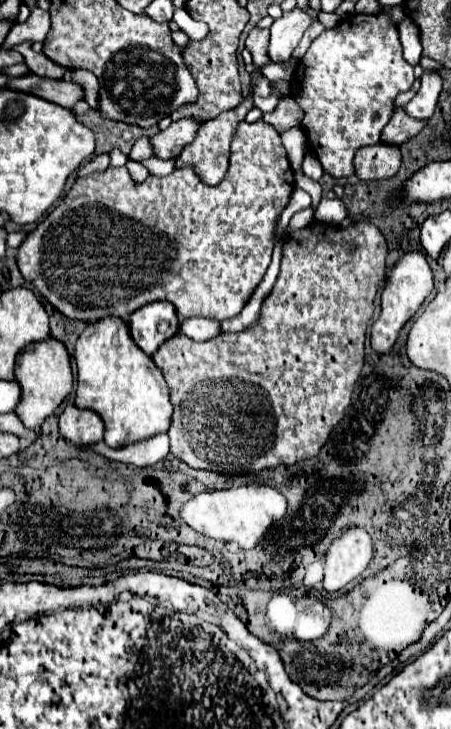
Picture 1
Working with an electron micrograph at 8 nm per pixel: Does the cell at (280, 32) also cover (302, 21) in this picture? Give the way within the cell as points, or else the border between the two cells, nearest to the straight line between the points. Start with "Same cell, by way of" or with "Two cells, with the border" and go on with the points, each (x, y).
Same cell, by way of (288, 22)

